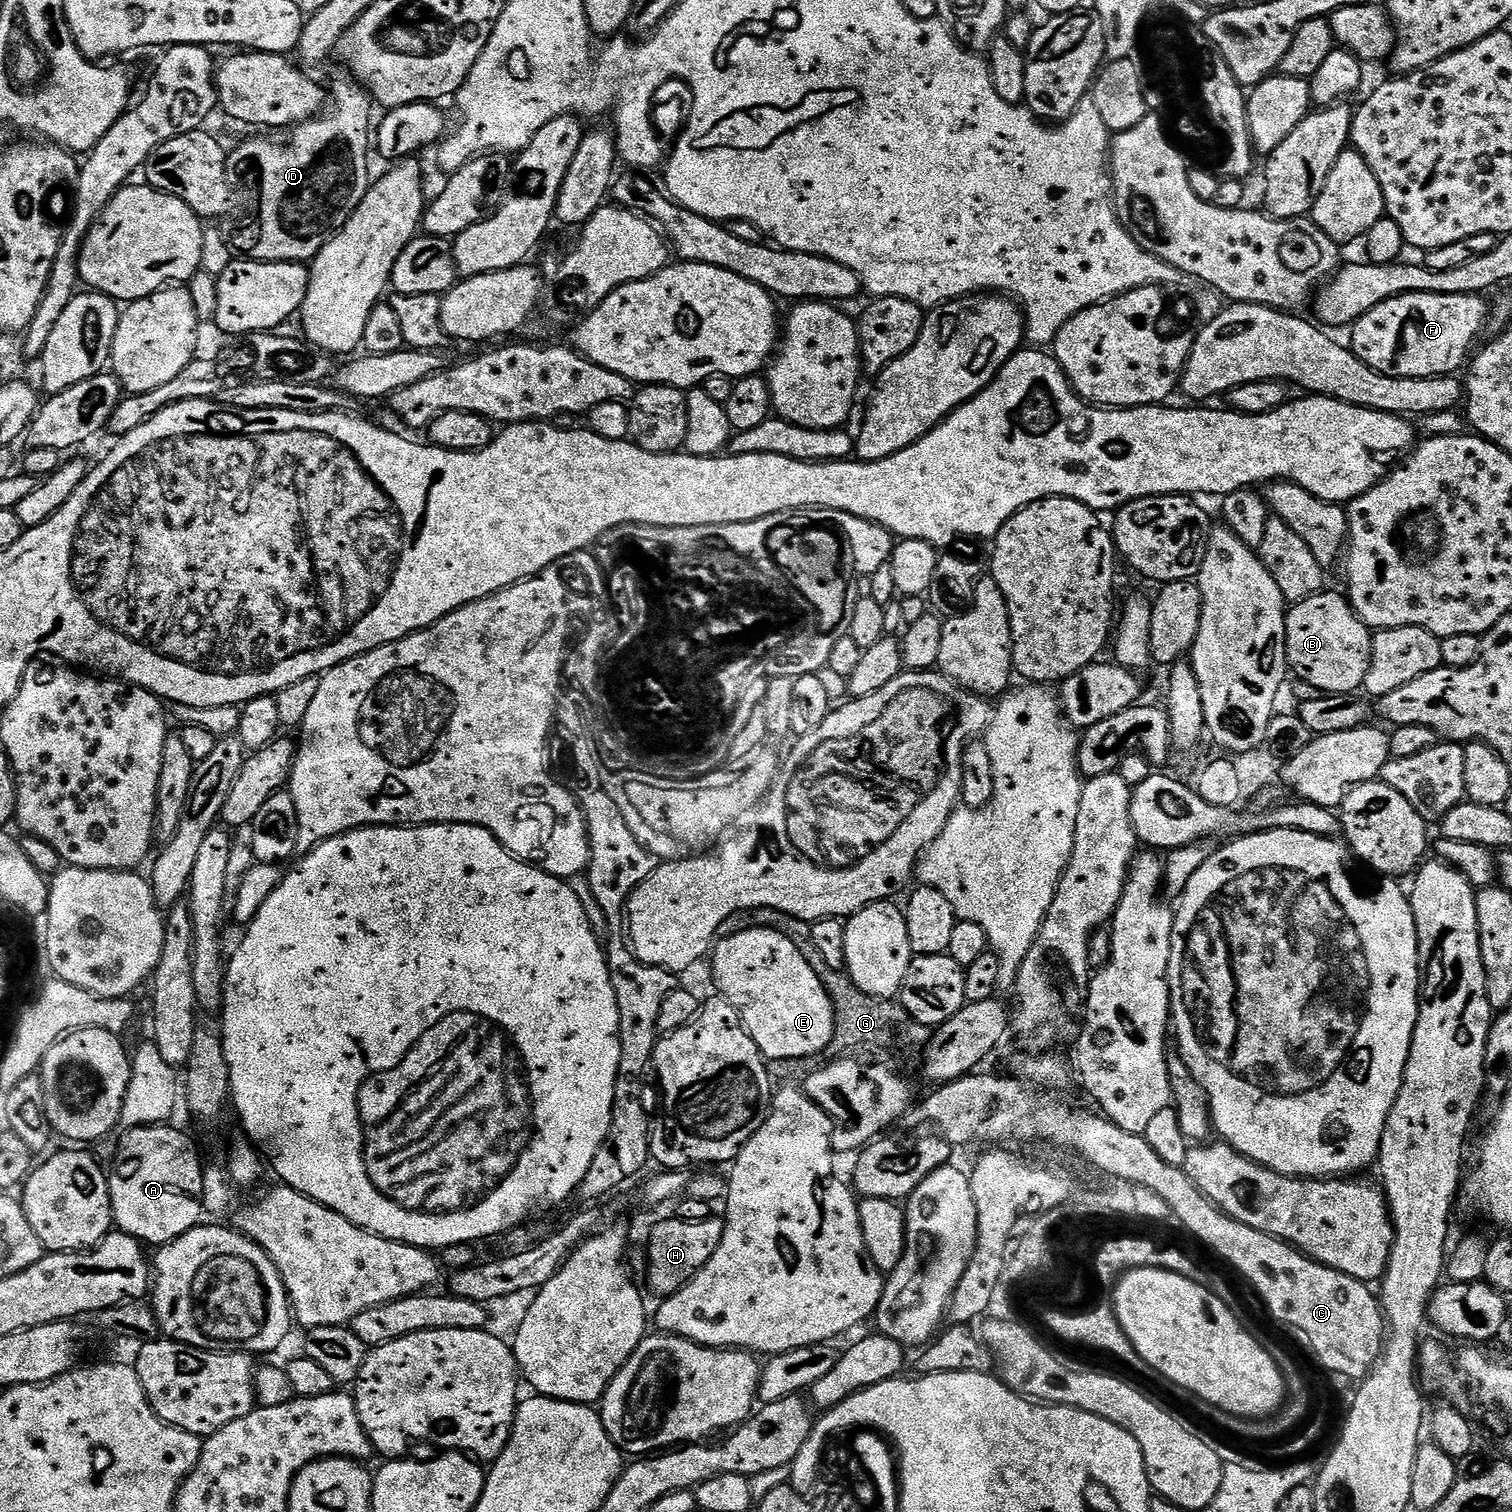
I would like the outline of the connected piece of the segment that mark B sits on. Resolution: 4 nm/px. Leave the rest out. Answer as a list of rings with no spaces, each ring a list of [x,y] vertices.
[[[1331,590],[1316,593],[1305,600],[1293,603],[1286,615],[1286,646],[1288,647],[1289,669],[1299,679],[1310,682],[1310,686],[1318,686],[1325,694],[1352,694],[1363,685],[1366,670],[1370,670],[1372,657],[1372,637],[1367,624],[1358,618],[1358,614],[1348,603],[1347,595]]]

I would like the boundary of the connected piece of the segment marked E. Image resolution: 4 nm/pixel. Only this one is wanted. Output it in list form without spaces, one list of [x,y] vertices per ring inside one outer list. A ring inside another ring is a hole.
[[[769,928],[736,930],[733,936],[722,940],[715,945],[710,956],[717,990],[719,995],[730,1002],[730,1006],[734,1006],[734,1010],[738,1010],[740,1023],[764,1055],[765,1061],[804,1060],[807,1056],[818,1055],[819,1052],[827,1053],[828,1044],[836,1029],[834,1010],[818,974],[814,974],[810,962],[806,962],[806,958],[798,954],[798,946],[794,946],[790,938]]]

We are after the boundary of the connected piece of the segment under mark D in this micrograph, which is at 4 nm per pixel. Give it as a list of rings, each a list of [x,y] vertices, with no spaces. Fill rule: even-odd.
[[[348,80],[338,81],[332,92],[330,88],[330,106],[325,107],[319,116],[287,129],[283,135],[260,134],[257,140],[248,140],[233,152],[231,149],[233,161],[252,160],[252,176],[257,180],[257,200],[252,213],[242,217],[240,228],[234,229],[228,236],[228,244],[239,259],[258,260],[261,264],[310,262],[356,213],[357,206],[370,187],[368,148],[370,152],[374,101],[359,83]]]

